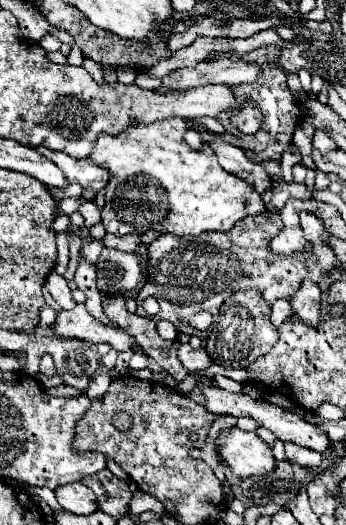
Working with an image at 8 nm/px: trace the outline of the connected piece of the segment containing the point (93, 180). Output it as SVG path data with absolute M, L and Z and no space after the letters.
M41 149L41 153L45 153L45 157L49 157L65 173L65 177L69 177L69 183L81 183L83 187L99 191L111 179L109 171L95 165L91 159L73 159L67 153L53 153L49 149Z

